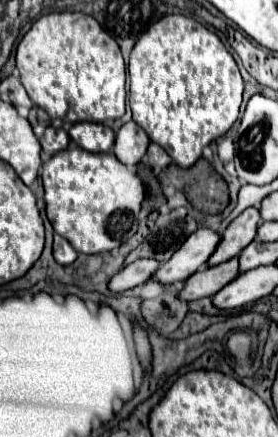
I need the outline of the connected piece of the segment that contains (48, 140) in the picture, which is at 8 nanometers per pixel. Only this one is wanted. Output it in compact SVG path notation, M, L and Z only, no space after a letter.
M47 127L45 129L45 135L41 137L41 147L45 153L49 155L55 155L57 151L63 151L67 149L71 143L69 139L69 133L65 129L55 129L55 127Z

